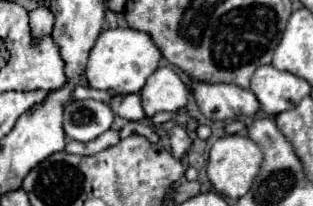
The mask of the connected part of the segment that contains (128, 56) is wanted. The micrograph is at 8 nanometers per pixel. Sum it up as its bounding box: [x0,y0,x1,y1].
[84,28,162,94]

